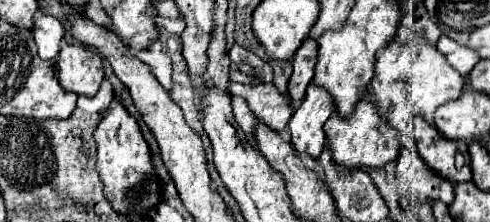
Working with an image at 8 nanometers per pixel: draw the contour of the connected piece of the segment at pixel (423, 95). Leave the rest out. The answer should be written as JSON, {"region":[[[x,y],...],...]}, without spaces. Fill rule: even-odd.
{"region":[[[412,38],[408,44],[398,44],[398,40],[390,40],[378,52],[376,58],[376,74],[370,82],[374,90],[374,100],[378,112],[386,116],[388,124],[394,126],[402,138],[404,148],[416,150],[412,138],[412,116],[420,114],[428,122],[434,120],[434,110],[450,100],[456,100],[462,94],[466,80],[438,54],[436,46],[430,46],[424,38]]]}

